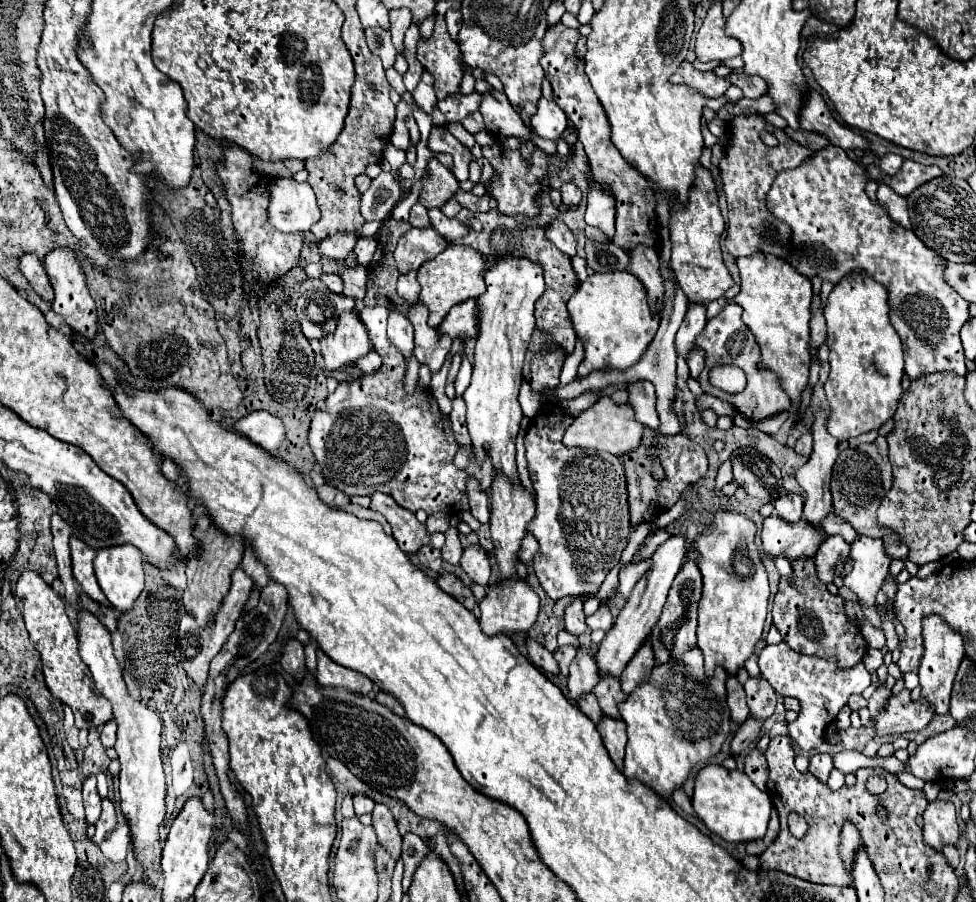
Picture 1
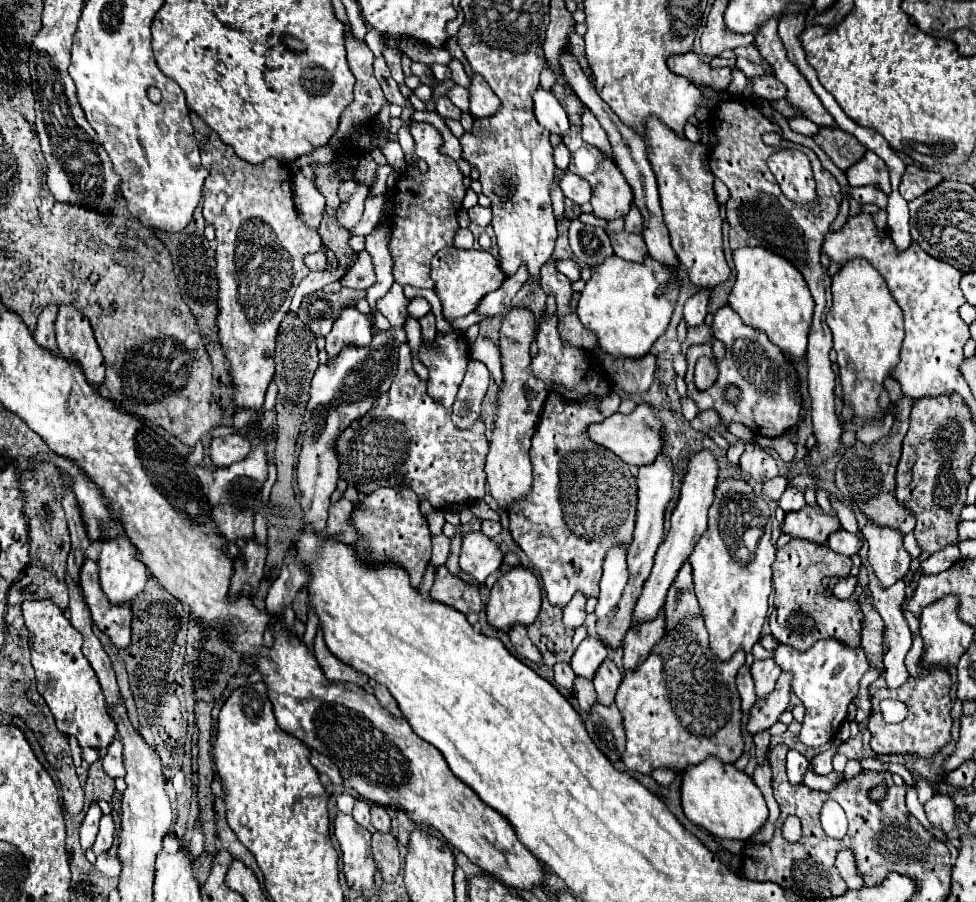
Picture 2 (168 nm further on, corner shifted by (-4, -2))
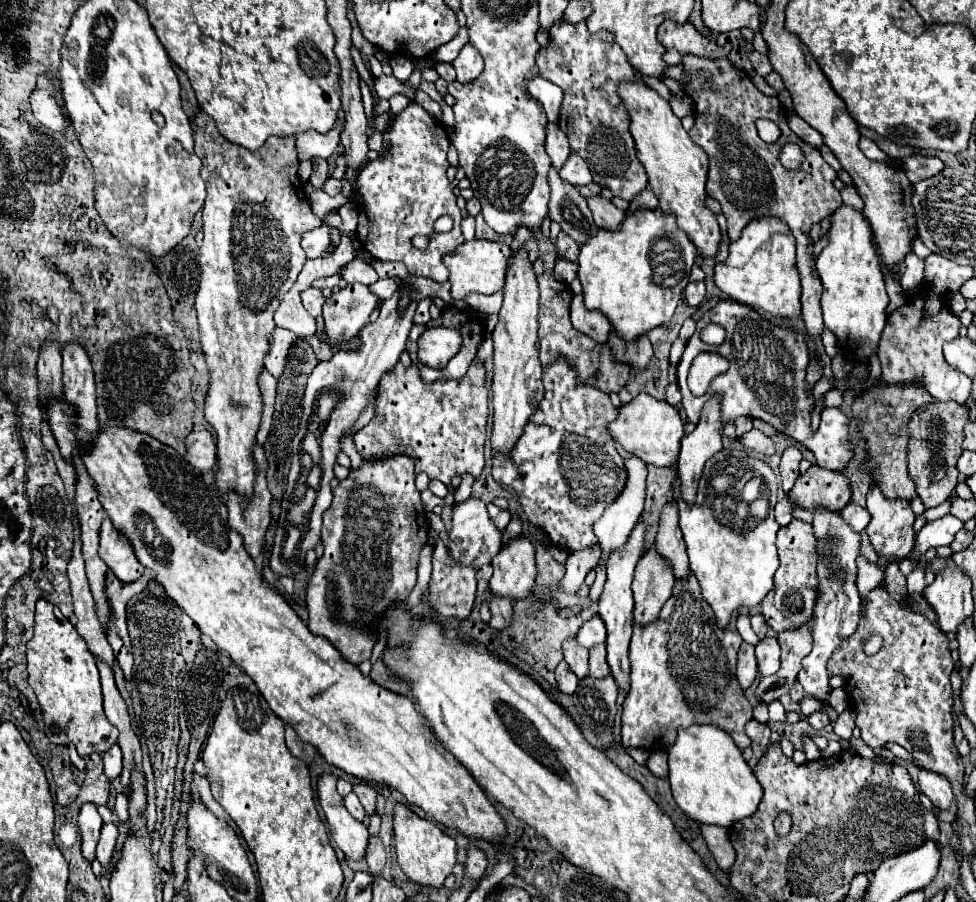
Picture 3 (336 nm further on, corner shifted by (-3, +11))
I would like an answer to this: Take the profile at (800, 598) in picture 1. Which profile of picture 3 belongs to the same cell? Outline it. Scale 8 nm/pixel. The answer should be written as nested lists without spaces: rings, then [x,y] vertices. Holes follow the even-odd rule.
[[[791,520],[789,526],[777,532],[777,550],[779,550],[779,568],[775,572],[775,588],[761,602],[763,616],[767,624],[777,632],[797,630],[811,620],[811,614],[819,596],[819,576],[817,576],[817,538],[813,526],[801,520]]]

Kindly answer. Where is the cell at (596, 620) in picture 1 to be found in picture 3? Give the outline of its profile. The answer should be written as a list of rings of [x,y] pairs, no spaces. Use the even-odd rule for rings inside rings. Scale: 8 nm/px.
[[[633,456],[625,460],[625,468],[627,468],[627,486],[623,494],[611,506],[607,506],[603,518],[599,518],[599,522],[595,524],[595,536],[599,538],[602,550],[599,566],[606,566],[609,554],[615,548],[621,548],[623,542],[627,542],[627,534],[633,530],[635,522],[639,520],[639,514],[643,512],[645,476],[647,476],[645,462]]]

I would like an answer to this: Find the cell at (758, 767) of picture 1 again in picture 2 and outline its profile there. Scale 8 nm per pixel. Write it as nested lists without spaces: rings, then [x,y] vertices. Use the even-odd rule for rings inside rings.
[[[762,731],[754,735],[754,745],[756,745],[756,759],[758,763],[764,761],[764,755],[768,751],[768,743],[770,743],[770,731]]]

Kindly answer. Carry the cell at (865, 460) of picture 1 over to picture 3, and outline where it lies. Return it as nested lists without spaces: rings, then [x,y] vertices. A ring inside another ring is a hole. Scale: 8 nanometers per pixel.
[[[881,384],[875,390],[863,390],[853,402],[857,432],[867,442],[867,462],[863,468],[887,498],[905,498],[911,502],[917,496],[915,484],[907,476],[907,422],[913,410],[931,400],[931,394],[919,384]]]

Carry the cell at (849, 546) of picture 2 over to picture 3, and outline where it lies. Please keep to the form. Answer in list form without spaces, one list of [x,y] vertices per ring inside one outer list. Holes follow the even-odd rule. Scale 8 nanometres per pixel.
[[[849,502],[843,510],[841,510],[841,518],[855,530],[855,532],[863,532],[869,524],[869,514],[865,508],[861,508],[859,504],[855,502]]]

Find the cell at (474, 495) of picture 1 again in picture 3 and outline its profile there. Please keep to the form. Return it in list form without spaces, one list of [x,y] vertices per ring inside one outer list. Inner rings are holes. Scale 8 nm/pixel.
[[[489,504],[487,510],[489,510],[489,518],[495,522],[495,526],[497,526],[499,530],[503,530],[503,528],[509,524],[511,514],[509,514],[507,510],[501,510],[501,508],[497,508],[495,504]]]

